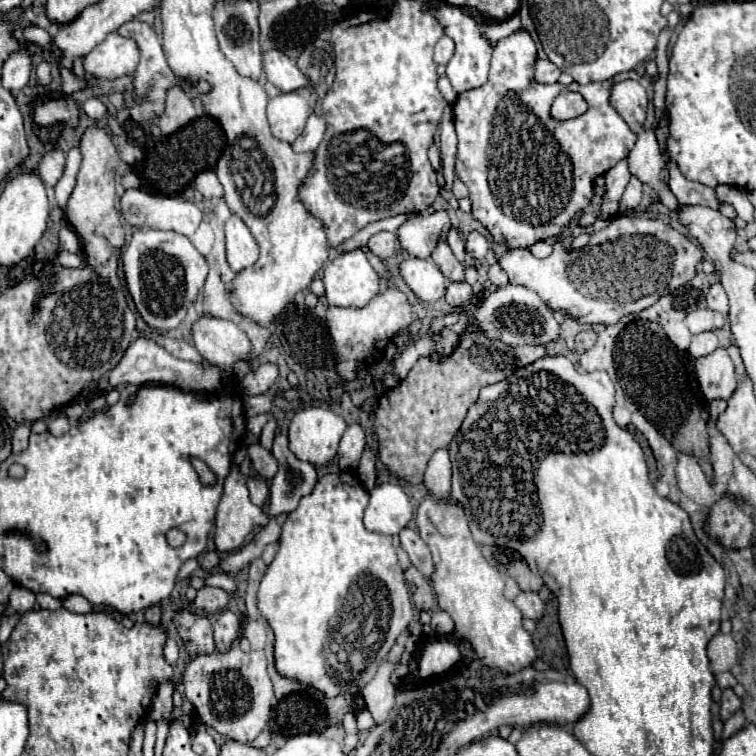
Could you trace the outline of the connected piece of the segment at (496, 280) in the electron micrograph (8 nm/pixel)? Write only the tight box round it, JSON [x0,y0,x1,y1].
[489,263,509,287]

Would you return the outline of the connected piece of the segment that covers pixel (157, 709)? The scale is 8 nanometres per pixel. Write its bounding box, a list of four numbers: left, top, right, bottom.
[149,683,175,723]

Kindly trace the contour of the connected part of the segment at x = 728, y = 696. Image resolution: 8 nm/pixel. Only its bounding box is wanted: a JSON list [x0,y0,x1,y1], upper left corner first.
[721,689,741,721]

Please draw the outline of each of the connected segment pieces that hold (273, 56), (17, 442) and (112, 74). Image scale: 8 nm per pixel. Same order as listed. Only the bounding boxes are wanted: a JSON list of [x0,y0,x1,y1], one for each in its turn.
[[263,49,311,93],[11,423,31,453],[83,33,139,79]]

